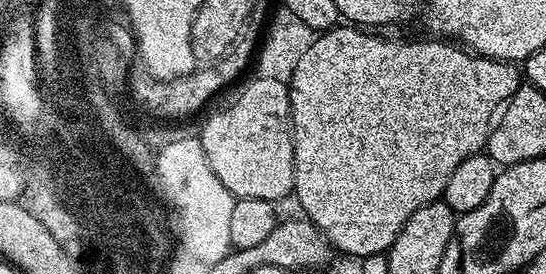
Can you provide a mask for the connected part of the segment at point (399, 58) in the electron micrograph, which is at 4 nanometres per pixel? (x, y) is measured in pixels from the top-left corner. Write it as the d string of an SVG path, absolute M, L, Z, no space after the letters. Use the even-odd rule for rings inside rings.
M339 25L331 31L323 31L314 38L304 57L297 62L296 71L288 82L290 89L290 125L294 133L294 189L298 203L302 206L301 214L311 219L320 229L320 233L330 243L335 252L343 251L346 255L380 255L389 252L396 241L400 229L420 209L429 203L442 199L448 185L448 177L456 173L460 161L479 154L485 148L490 128L507 99L511 99L520 85L520 71L513 62L505 59L487 59L485 55L471 53L461 45L455 45L441 37L426 39L381 39L381 34L359 29L354 25Z

